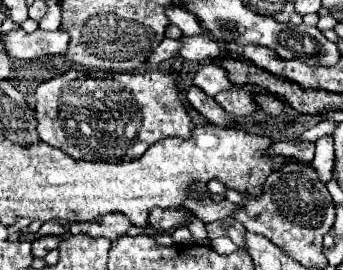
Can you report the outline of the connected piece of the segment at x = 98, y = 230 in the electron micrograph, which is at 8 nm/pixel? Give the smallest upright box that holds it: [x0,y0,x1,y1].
[70,214,134,242]

